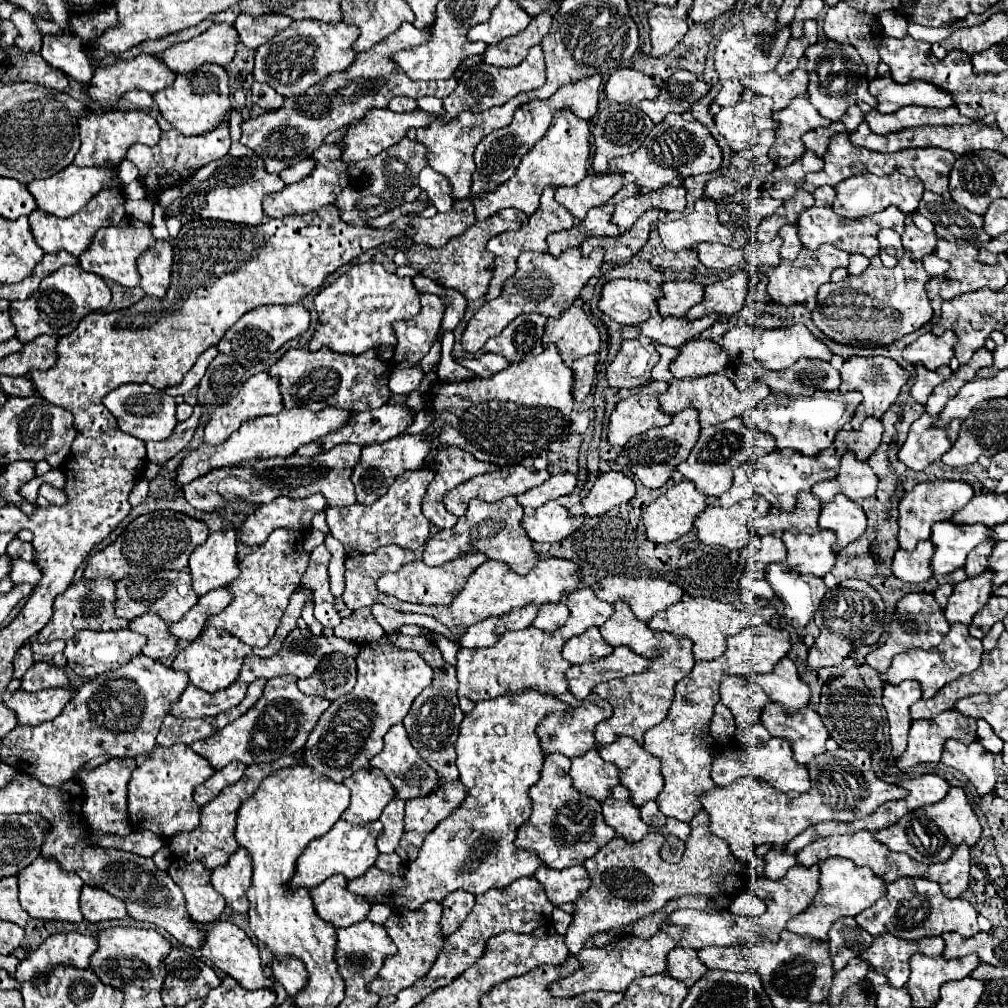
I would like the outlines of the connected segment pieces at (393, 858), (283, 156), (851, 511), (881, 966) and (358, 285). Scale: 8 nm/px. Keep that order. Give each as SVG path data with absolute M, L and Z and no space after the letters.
M380 854L380 856L376 858L374 866L380 868L380 870L384 870L384 872L398 872L400 866L402 866L402 860L400 860L400 856L396 856L396 854Z
M404 24L398 32L394 32L386 40L378 42L370 50L356 54L356 58L348 70L334 72L332 76L326 76L324 80L314 84L304 96L284 100L282 106L274 112L266 112L266 114L260 114L256 118L244 120L240 142L246 148L250 148L258 158L264 160L264 168L268 172L278 174L284 168L308 158L324 142L324 138L330 132L338 130L340 126L350 124L354 120L360 120L360 116L364 116L364 112L368 112L372 108L388 108L388 102L394 96L446 98L458 84L454 78L440 80L440 82L412 82L390 60L390 56L394 52L398 52L400 48L420 46L428 40L428 36L430 36L430 28L420 32L412 24Z
M838 494L832 502L822 504L818 526L836 534L836 544L832 544L832 550L838 552L866 532L866 514L860 504Z
M876 936L872 946L860 954L864 962L878 974L884 974L894 988L902 988L908 982L908 958L912 954L924 954L938 958L944 952L944 940L940 936L924 940L900 940L896 936Z
M366 262L352 266L346 274L342 274L334 284L322 288L316 298L314 306L318 312L316 332L308 350L318 350L328 346L340 354L362 354L368 348L380 344L396 344L396 334L392 332L394 320L412 318L420 312L418 304L420 292L414 288L412 278L396 276L386 272L380 262Z

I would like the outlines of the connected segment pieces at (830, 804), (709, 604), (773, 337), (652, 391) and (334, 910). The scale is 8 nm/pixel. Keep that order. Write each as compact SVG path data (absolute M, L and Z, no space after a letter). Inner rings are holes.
M834 752L834 756L818 756L816 762L808 766L810 772L810 790L798 798L786 798L786 794L776 792L770 784L756 778L738 778L728 786L714 786L712 790L700 796L702 810L710 818L710 834L728 842L732 856L736 860L752 860L754 848L760 844L788 844L808 826L818 822L852 822L860 816L872 814L878 806L890 800L902 800L908 796L904 788L886 784L874 776L870 768L870 752ZM830 762L830 764L828 764Z
M684 596L680 602L676 602L672 608L666 608L664 612L658 612L648 626L658 632L672 632L678 636L688 636L692 640L692 652L694 660L712 660L724 654L726 650L726 638L732 634L742 632L746 626L758 626L764 624L764 618L750 610L736 610L732 604L718 602L714 598L690 598Z
M794 324L790 328L778 328L778 330L736 326L736 328L728 330L718 344L730 356L730 362L738 360L740 364L750 364L750 362L758 360L762 364L762 368L768 368L768 370L784 370L800 358L816 358L816 360L830 360L832 358L832 352L828 350L828 346L822 344L820 340L816 340L804 324Z
M650 382L650 384L642 386L642 388L638 388L632 396L620 400L616 404L614 412L610 414L608 444L610 446L624 446L632 436L640 436L640 434L648 432L650 428L670 424L670 416L662 416L662 412L658 410L658 396L660 396L660 392L666 392L666 388L668 388L666 382Z
M332 876L324 884L310 890L316 914L330 922L334 928L348 928L356 922L366 920L370 910L368 900L360 900L346 890L346 880L342 876Z

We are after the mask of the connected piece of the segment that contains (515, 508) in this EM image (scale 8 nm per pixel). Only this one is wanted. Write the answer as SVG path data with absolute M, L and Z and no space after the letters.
M502 498L498 502L484 502L484 500L470 500L468 504L468 512L458 518L456 526L450 528L450 530L438 530L424 546L424 564L426 566L442 566L462 554L470 554L470 550L474 552L482 552L486 554L488 558L492 560L500 560L500 562L506 562L514 572L528 572L532 570L532 564L536 564L536 552L532 550L532 542L528 540L522 524L522 506L516 502L516 498Z

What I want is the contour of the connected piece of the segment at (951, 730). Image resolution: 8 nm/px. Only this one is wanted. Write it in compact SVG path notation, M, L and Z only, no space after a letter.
M948 710L940 716L912 722L908 748L896 760L896 766L906 770L922 762L940 762L942 746L950 738L972 744L976 740L976 720L960 712L956 714L956 710Z

